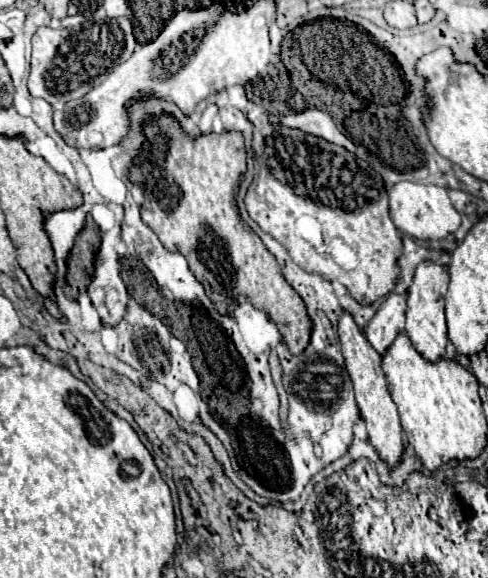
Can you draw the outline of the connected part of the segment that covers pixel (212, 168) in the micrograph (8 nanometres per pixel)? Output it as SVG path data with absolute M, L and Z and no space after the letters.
M153 114L143 124L145 142L129 168L129 180L145 190L141 218L155 230L167 250L181 252L195 278L205 286L205 292L217 304L219 312L229 312L237 296L245 296L257 308L269 312L271 320L279 326L285 344L293 354L305 350L311 332L311 320L305 312L301 296L285 280L275 256L265 248L261 238L241 220L235 202L235 186L247 170L247 154L243 134L229 130L223 134L197 134L189 136L173 114Z

